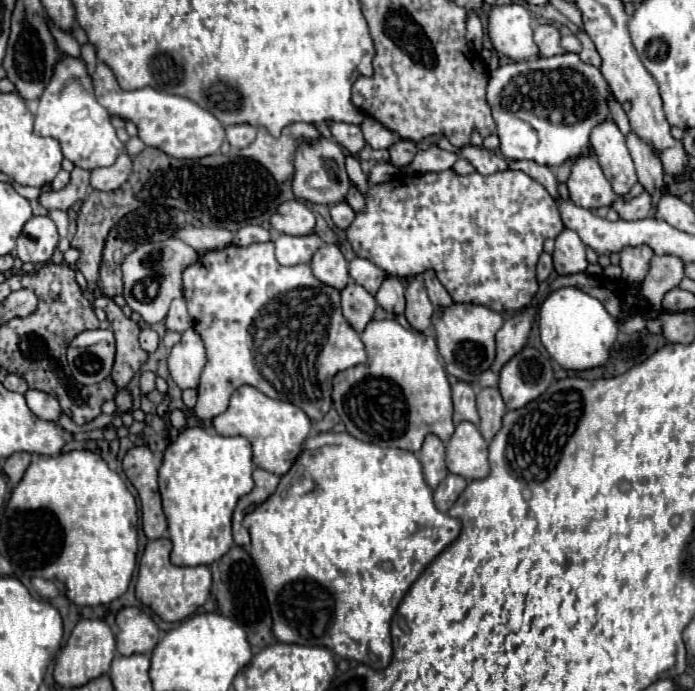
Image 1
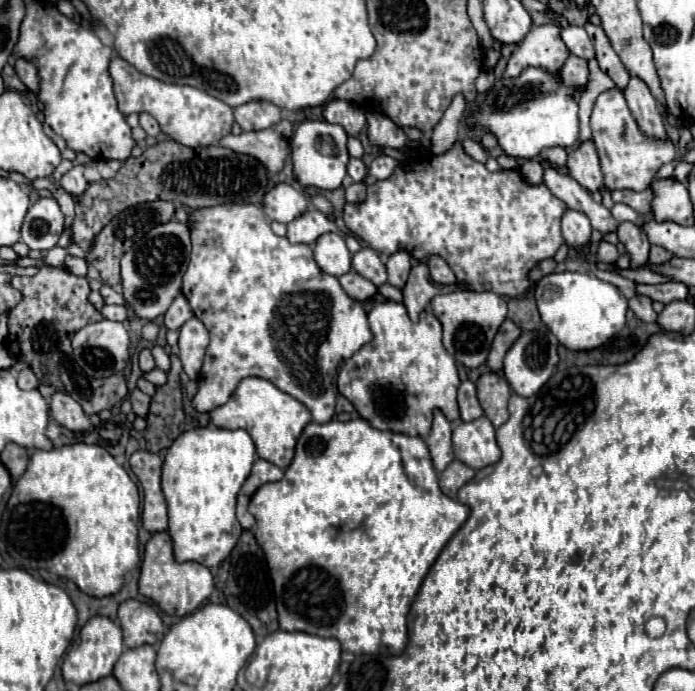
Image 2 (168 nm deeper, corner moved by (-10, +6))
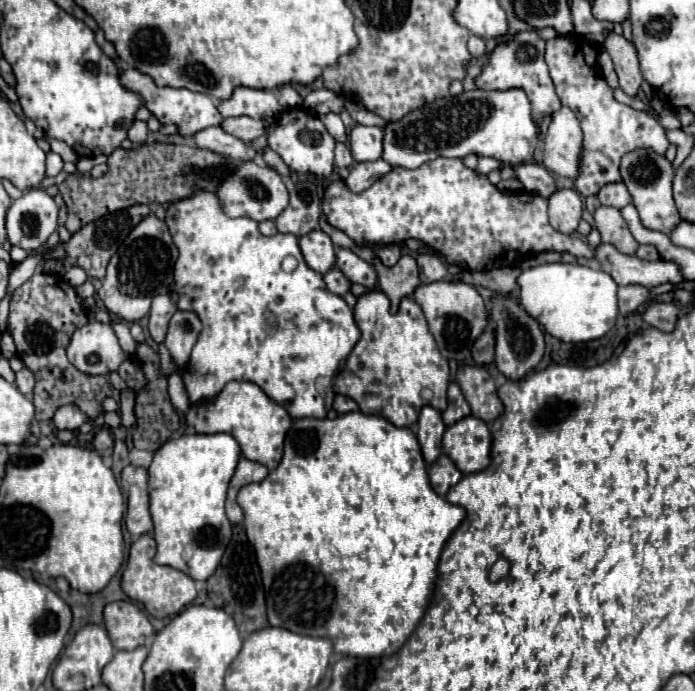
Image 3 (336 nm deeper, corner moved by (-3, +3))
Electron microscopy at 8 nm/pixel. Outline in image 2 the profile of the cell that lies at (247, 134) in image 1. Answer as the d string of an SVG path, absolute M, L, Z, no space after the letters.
M253 101L235 107L235 121L243 131L263 131L269 125L281 121L281 109L267 101Z

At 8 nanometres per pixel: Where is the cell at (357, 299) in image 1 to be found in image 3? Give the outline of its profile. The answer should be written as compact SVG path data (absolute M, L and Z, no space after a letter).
M332 268L324 274L324 282L328 286L328 290L332 294L338 294L338 296L344 296L348 290L350 290L350 282L348 278L338 270L338 268Z

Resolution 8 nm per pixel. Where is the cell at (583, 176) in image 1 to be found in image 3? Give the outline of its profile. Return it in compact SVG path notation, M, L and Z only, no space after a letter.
M562 106L550 118L544 134L544 166L560 176L576 178L582 150L582 130L576 114Z

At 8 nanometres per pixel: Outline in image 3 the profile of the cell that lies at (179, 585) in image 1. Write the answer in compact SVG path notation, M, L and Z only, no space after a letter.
M150 534L140 536L132 546L130 546L130 556L122 574L122 590L126 596L132 600L144 604L148 614L154 618L168 618L176 616L186 604L190 604L196 598L196 584L190 576L184 572L170 568L170 566L158 566L154 564L154 554L156 554L156 542Z

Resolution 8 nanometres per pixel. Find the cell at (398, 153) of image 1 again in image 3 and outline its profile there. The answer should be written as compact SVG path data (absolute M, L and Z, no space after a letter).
M354 126L350 132L350 150L354 148L352 158L356 162L368 162L368 160L378 160L382 156L382 128L378 126Z

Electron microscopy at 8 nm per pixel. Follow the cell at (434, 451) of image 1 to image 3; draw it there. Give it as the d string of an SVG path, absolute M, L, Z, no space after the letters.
M424 406L420 410L418 422L416 422L416 438L420 442L424 460L428 464L432 464L440 456L440 446L442 446L444 430L446 430L446 426L442 422L440 410L436 410L432 406Z

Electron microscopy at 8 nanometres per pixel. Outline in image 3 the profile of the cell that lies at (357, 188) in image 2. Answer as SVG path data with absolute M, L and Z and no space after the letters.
M374 160L374 162L360 162L350 170L350 176L346 178L346 184L350 186L352 192L364 192L366 188L370 188L380 176L388 174L392 170L392 166L388 162Z

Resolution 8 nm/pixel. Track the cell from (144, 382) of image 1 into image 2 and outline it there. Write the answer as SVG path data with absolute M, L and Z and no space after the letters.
M143 349L139 353L139 367L141 367L143 373L149 373L149 371L155 369L155 361L153 361L153 355L151 355L149 349Z

